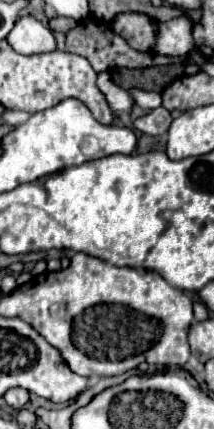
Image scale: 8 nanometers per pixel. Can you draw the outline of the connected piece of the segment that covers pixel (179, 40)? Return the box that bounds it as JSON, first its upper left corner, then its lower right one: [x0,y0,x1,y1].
[155,16,193,56]

